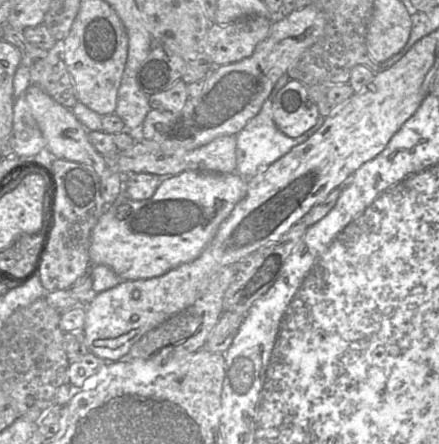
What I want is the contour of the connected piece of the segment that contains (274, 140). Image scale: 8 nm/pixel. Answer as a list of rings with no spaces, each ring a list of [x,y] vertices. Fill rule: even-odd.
[[[287,74],[279,78],[259,113],[236,135],[236,172],[245,178],[257,175],[290,152],[295,146],[306,141],[323,125],[326,119],[320,116],[314,127],[296,138],[288,137],[278,129],[273,120],[273,101],[279,90],[290,80]]]

